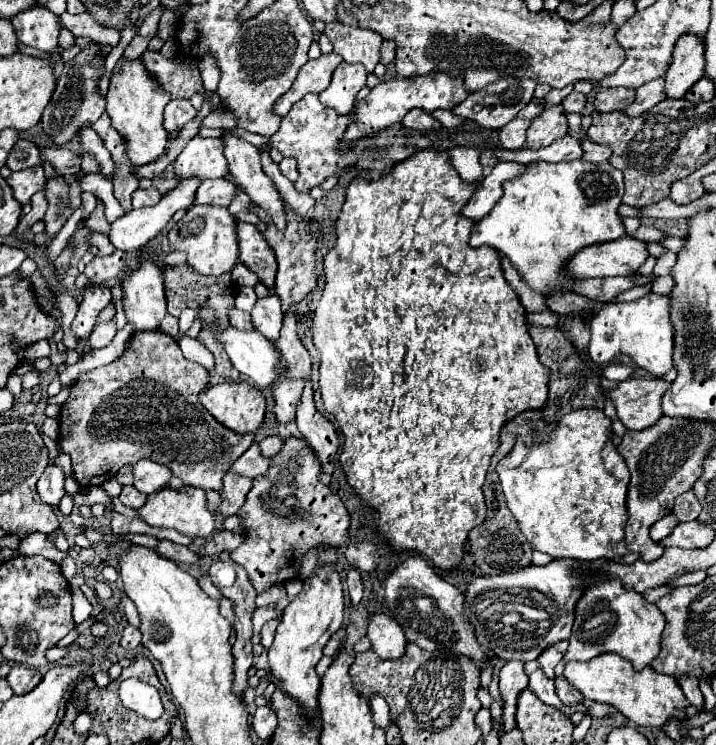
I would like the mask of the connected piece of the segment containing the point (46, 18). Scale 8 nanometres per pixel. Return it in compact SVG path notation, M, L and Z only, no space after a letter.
M33 7L17 13L11 19L17 39L39 51L51 51L57 47L59 37L59 17L43 7Z

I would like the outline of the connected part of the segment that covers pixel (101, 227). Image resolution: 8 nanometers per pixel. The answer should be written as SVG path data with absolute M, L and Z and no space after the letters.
M97 199L97 209L95 209L93 217L89 217L89 221L85 221L85 225L87 225L89 229L99 231L99 233L109 233L109 223L107 223L103 211L105 211L105 205L103 205L101 199Z

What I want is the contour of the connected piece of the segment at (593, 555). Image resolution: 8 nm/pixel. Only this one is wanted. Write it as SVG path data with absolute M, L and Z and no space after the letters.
M577 409L565 415L545 445L527 447L521 439L515 443L509 457L497 465L505 501L533 549L551 555L553 559L577 559L595 561L611 559L617 563L633 563L637 553L625 547L625 523L627 523L627 485L629 469L623 457L617 453L611 441L611 419L599 409Z

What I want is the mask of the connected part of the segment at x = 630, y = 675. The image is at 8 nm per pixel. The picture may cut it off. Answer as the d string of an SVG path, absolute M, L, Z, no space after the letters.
M603 653L601 657L595 657L593 661L585 663L571 661L569 665L565 665L563 675L573 687L577 687L583 693L583 697L617 709L637 725L663 727L669 719L687 719L685 709L689 707L689 701L685 699L675 677L657 675L651 667L637 673L629 661L617 657L615 653Z

